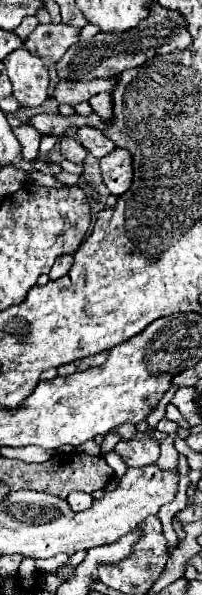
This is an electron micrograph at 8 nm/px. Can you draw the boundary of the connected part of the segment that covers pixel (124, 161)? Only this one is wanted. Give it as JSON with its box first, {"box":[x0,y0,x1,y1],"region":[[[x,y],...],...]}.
{"box":[100,148,132,196],"region":[[[114,148],[100,158],[102,180],[114,196],[122,196],[132,184],[132,156],[124,148]]]}

